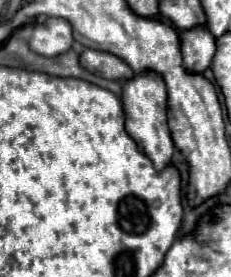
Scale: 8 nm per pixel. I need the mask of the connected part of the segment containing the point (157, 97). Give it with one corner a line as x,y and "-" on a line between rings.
157,73
135,75
131,81
123,83
123,109
125,109
125,129
135,139
139,149
153,161
157,171
163,171
173,161
175,145
169,133
169,107
165,83

